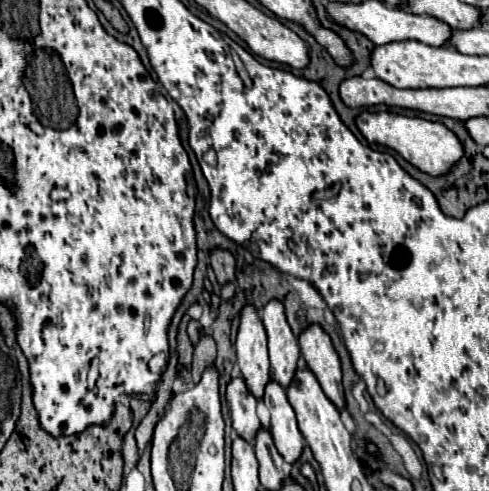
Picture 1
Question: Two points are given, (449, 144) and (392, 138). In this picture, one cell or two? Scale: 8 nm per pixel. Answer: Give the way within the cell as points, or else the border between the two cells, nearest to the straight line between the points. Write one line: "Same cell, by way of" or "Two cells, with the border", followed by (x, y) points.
Same cell, by way of (419, 145)

